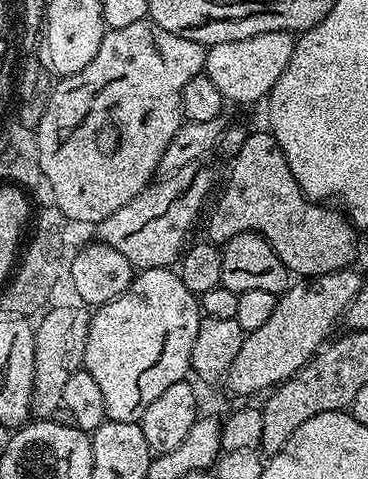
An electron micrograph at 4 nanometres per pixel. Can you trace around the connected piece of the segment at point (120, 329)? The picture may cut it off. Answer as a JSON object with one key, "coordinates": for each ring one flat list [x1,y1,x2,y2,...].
{"coordinates":[[169,267,139,270,120,297,102,304,91,314,82,365,98,383,107,419,141,421,144,409,168,385,181,383,191,374,192,344,203,318,199,296,184,285,177,270]]}

